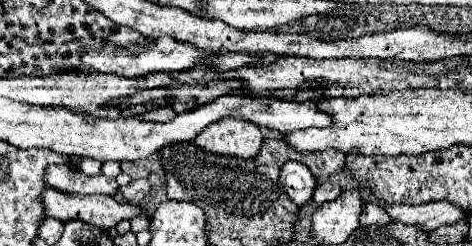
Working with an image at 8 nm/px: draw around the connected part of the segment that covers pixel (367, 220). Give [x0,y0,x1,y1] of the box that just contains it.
[360,204,390,226]

